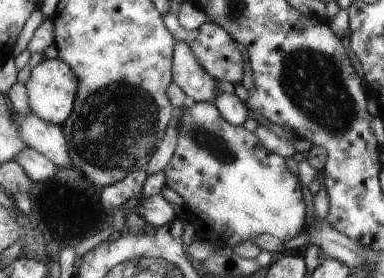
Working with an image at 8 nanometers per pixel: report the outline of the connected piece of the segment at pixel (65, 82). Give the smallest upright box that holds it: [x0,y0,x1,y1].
[24,58,77,126]

